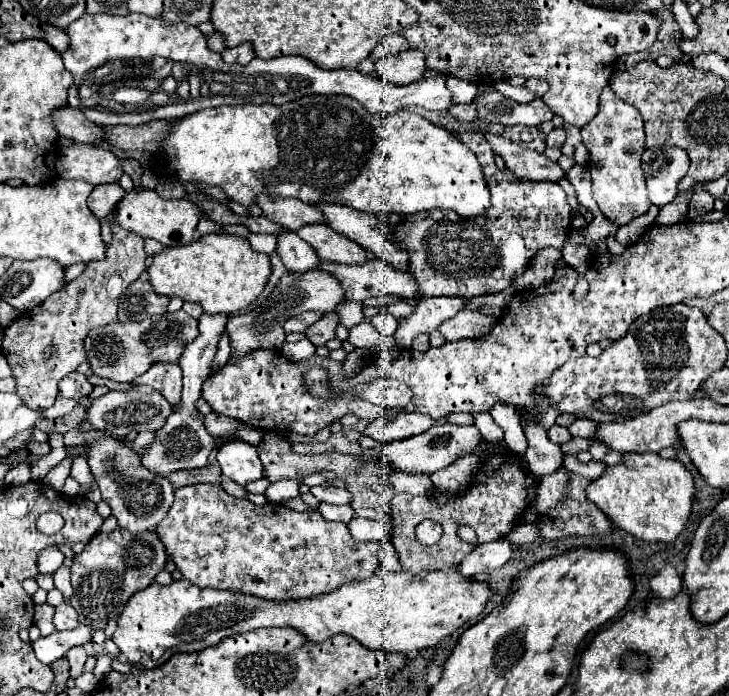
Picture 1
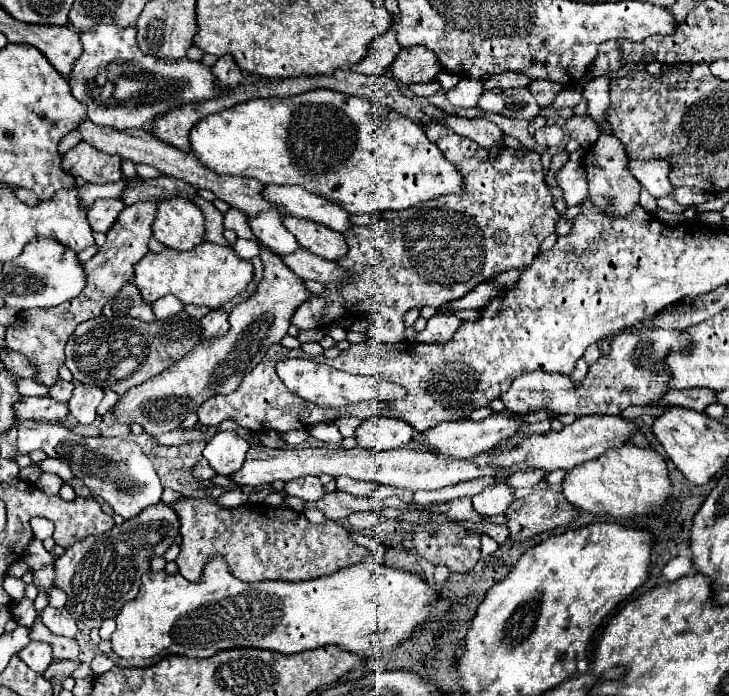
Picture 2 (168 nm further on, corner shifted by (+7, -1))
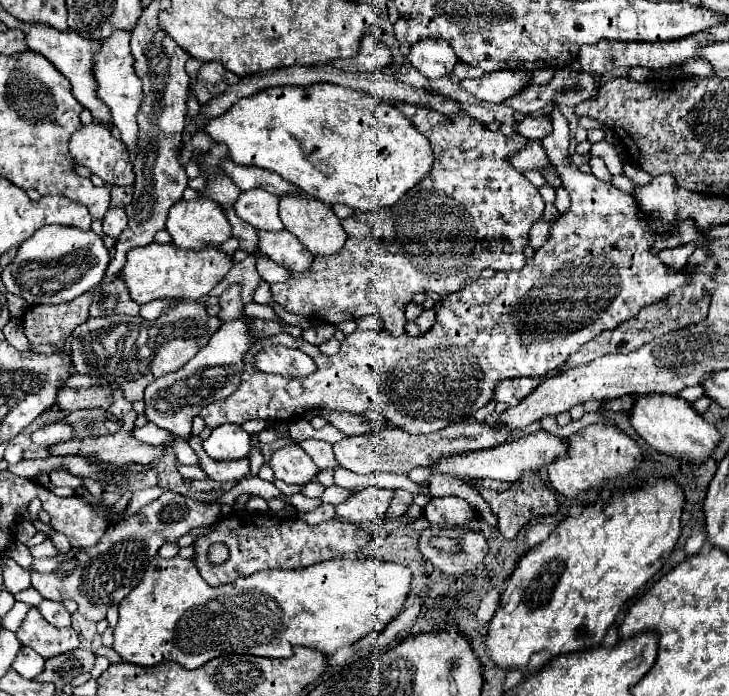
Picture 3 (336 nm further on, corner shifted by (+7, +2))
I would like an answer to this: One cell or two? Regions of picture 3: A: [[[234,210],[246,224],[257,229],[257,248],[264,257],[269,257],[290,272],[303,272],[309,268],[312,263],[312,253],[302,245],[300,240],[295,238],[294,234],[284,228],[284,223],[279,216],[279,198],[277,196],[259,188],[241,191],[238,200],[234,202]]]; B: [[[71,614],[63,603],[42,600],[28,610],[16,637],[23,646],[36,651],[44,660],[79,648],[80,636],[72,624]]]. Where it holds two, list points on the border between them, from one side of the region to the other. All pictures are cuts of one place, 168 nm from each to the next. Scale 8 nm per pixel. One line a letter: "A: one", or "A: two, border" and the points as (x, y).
A: two, border (284, 228), (279, 230), (257, 230)
B: two, border (37, 607), (37, 610), (51, 624), (58, 627), (70, 627)

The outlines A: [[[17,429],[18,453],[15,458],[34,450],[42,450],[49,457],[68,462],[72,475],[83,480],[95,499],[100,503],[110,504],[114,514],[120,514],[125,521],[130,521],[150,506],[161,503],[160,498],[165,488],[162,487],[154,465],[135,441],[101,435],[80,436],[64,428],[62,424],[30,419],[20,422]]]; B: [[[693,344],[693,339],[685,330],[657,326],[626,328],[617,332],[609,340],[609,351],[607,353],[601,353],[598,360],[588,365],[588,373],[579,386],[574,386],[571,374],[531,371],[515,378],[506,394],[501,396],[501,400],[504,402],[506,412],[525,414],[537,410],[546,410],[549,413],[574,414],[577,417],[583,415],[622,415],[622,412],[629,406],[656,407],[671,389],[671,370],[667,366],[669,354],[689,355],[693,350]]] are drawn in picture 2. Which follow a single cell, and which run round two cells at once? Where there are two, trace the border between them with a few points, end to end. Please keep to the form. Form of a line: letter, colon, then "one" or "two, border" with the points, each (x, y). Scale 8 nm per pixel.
A: one
B: one

